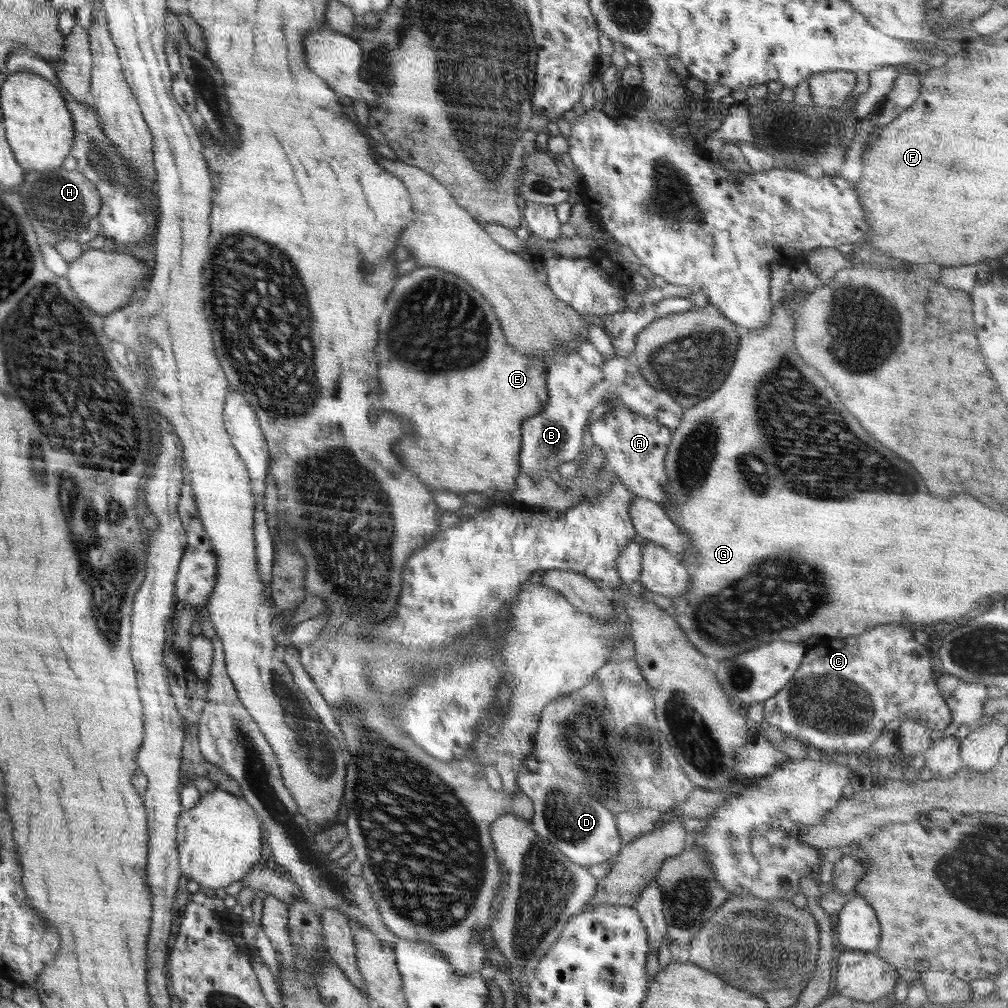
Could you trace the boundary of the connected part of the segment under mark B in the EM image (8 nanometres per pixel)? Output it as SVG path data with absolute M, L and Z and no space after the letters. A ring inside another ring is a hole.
M556 349L547 370L546 387L548 387L548 402L544 404L544 410L536 412L534 416L530 416L526 422L522 423L522 446L520 446L519 460L520 470L523 474L532 476L533 473L538 473L542 480L551 479L553 473L557 473L558 466L563 462L570 462L578 458L587 424L595 416L595 413L603 408L603 403L606 400L615 403L615 398L621 398L618 403L620 406L626 406L632 412L638 412L648 420L656 420L658 424L662 424L672 431L680 424L683 417L684 409L676 404L676 401L668 393L652 388L644 379L632 357L615 357L602 365L587 367L585 361L577 353L571 352L570 349Z

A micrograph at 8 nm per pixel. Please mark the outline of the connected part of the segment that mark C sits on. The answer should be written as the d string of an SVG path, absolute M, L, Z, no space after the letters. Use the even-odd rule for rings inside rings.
M886 623L878 625L864 633L862 635L856 635L853 637L846 637L841 639L840 637L833 637L829 639L822 640L817 643L812 648L809 648L807 653L804 655L804 660L802 664L798 667L796 674L792 676L790 682L779 690L772 698L764 702L764 722L771 724L772 727L780 728L781 732L785 734L790 734L790 737L794 737L794 734L800 738L800 743L810 746L814 744L814 738L810 742L810 738L806 738L804 734L810 736L810 730L814 732L824 732L828 734L828 750L840 750L840 754L844 757L848 754L854 754L854 750L866 750L866 748L871 747L871 745L880 737L883 733L883 729L890 722L901 719L901 723L906 721L918 721L932 730L944 731L951 722L951 711L948 709L946 702L943 700L943 696L938 692L938 685L934 679L933 667L930 665L930 650L926 648L926 645L916 641L913 635L913 628L906 628L906 625L896 623Z

